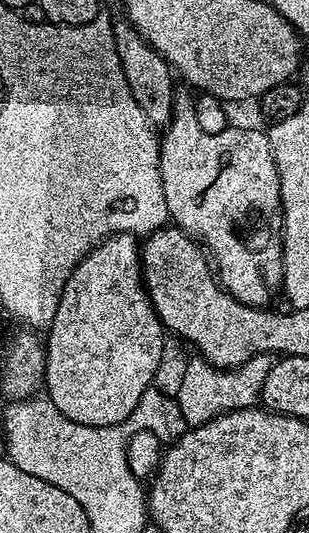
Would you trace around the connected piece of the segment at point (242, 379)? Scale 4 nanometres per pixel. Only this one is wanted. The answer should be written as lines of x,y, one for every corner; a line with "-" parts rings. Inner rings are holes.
262,353
254,354
251,361
246,361
240,366
234,366
232,369
220,369
201,356
189,357
182,385
175,395
187,425
206,423
229,411
253,409
262,399
264,381
268,378
268,373
276,362
275,355

